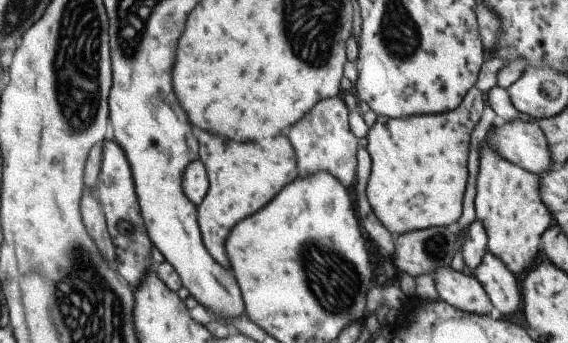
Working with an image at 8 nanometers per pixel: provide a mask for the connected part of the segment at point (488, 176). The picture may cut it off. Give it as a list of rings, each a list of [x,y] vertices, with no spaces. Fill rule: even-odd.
[[[481,145],[479,150],[473,210],[475,219],[481,222],[487,234],[486,251],[497,256],[511,274],[525,273],[535,262],[541,248],[541,235],[551,224],[549,210],[543,206],[537,194],[539,173],[533,174],[505,158],[499,158],[493,150]]]

